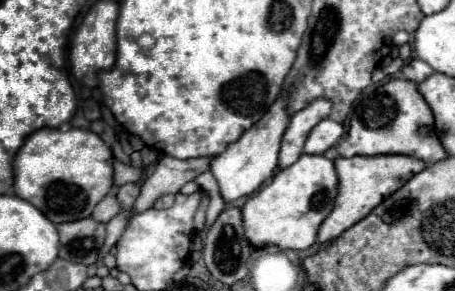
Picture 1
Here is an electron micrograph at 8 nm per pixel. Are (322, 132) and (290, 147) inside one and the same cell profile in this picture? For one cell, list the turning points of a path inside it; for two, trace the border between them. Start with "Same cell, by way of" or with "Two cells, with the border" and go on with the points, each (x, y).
Two cells, with the border (304, 153), (305, 141), (307, 141), (307, 137), (313, 130), (313, 127), (323, 119), (329, 118)

